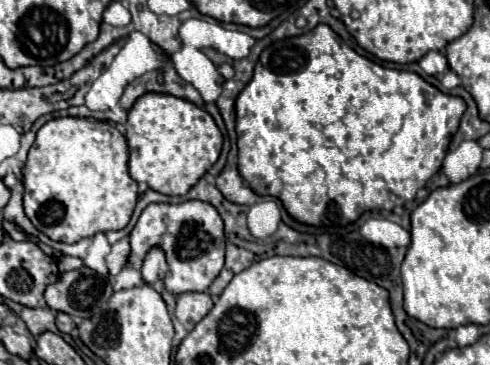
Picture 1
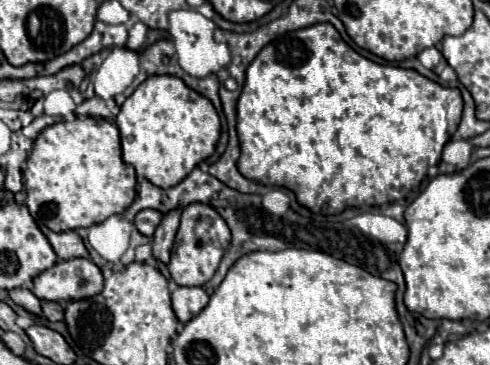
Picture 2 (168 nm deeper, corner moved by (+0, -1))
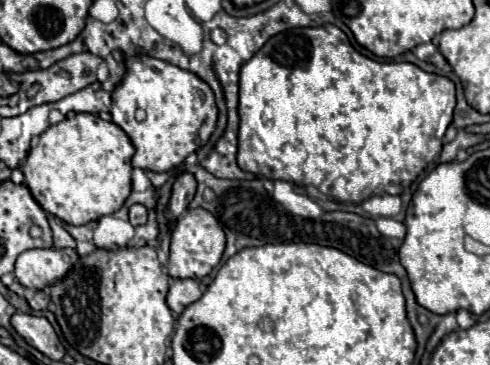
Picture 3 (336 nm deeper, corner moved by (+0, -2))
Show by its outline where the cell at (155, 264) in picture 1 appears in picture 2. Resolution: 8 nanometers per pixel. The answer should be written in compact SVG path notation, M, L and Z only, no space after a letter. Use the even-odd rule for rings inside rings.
M180 210L168 212L152 236L152 254L162 264L170 262L170 250L172 250L174 234L178 230L178 220L180 220Z

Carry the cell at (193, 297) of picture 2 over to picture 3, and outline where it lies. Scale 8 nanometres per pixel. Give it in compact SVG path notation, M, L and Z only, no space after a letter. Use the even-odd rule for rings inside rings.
M174 279L170 283L166 303L176 315L180 315L180 311L184 311L184 307L188 303L194 303L196 299L200 299L200 295L202 295L202 289L200 289L198 281L194 281L194 279Z

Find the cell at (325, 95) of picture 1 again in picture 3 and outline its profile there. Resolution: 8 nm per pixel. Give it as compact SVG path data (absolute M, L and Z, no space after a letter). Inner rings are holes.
M320 25L320 27L296 27L282 31L274 37L270 37L264 47L240 69L240 131L238 131L238 155L240 155L240 167L244 171L250 171L254 175L264 175L266 179L286 179L298 185L316 185L326 187L326 193L338 201L346 203L362 203L370 195L400 195L406 185L410 185L428 163L436 161L438 153L442 151L442 137L452 123L452 111L456 107L456 91L454 83L448 77L426 73L414 63L378 63L362 53L358 53L346 33L338 29L336 25Z

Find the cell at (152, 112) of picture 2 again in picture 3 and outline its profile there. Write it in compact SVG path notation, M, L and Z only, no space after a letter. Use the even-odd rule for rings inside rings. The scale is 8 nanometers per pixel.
M134 55L134 57L126 59L126 75L112 91L110 113L112 113L112 121L126 131L126 135L130 137L130 141L136 147L136 153L132 157L132 165L146 169L146 171L158 171L158 173L182 165L188 153L194 153L200 145L204 145L208 141L208 137L212 135L212 131L216 127L216 117L218 117L214 93L208 87L208 83L204 83L192 71L180 69L176 65L170 65L170 63L156 59L156 57L150 57L150 55ZM138 109L146 111L144 121L136 121L134 113Z

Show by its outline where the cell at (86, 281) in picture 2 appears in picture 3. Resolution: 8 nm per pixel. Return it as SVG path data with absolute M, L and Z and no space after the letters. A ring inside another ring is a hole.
M28 249L18 255L14 275L28 289L44 289L56 279L62 279L76 259L78 253L74 249Z

